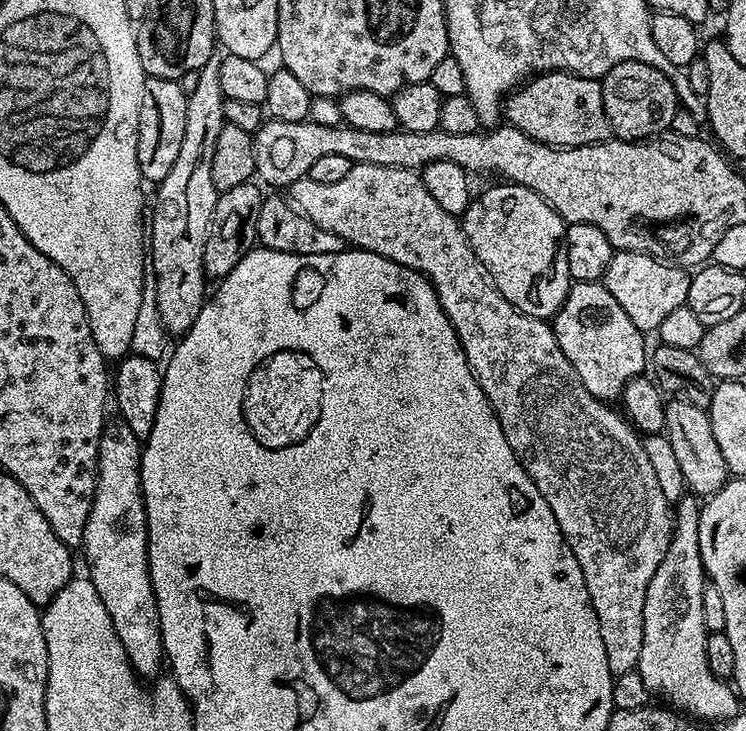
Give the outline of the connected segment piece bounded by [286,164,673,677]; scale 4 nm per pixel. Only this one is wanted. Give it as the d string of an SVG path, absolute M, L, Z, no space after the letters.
M353 164L350 174L346 174L346 178L341 178L338 182L322 182L319 184L305 178L291 184L286 189L286 196L297 212L301 212L303 216L310 218L310 222L314 222L322 230L330 230L334 234L338 234L338 238L342 238L345 245L356 250L373 252L382 258L392 260L395 264L401 264L410 270L420 272L432 283L440 299L442 310L448 315L454 330L458 334L470 370L476 375L476 380L484 391L488 404L496 412L498 422L502 426L502 434L506 434L506 442L510 442L516 459L520 461L521 466L526 470L526 474L542 494L542 498L546 498L546 506L550 506L550 510L562 530L564 541L570 546L574 558L578 558L578 566L582 566L586 590L590 594L590 602L594 606L594 614L598 618L602 630L602 642L606 646L606 663L610 665L613 677L637 671L642 654L646 590L650 586L654 572L658 570L658 566L662 563L667 547L670 546L673 513L670 511L666 494L662 494L662 489L658 487L658 478L654 478L654 470L650 466L650 458L646 458L646 450L641 437L634 431L631 423L617 409L616 413L612 406L609 406L605 401L597 400L595 396L590 394L590 390L586 390L586 386L582 386L582 378L578 378L574 366L570 366L570 358L566 358L566 354L562 354L548 320L539 320L537 316L525 316L496 289L494 278L490 278L486 266L482 266L482 262L478 262L478 258L466 238L461 221L450 215L446 210L442 210L442 206L438 206L438 202L434 202L434 194L430 194L430 190L426 190L423 179L413 169Z

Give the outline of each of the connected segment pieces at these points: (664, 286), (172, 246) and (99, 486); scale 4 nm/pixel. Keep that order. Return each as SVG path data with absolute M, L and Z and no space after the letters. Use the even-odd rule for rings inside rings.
M613 251L610 266L606 266L606 274L602 281L604 288L614 294L618 306L626 310L630 322L638 326L641 332L648 334L650 330L659 329L662 318L678 310L678 306L688 303L688 291L692 276L685 269L676 267L663 260L656 260L641 252Z
M214 54L200 67L198 82L194 82L194 90L188 93L186 134L182 137L182 147L178 150L178 159L174 161L170 174L166 174L166 178L160 181L155 189L155 192L157 191L156 209L150 212L150 276L156 282L156 305L158 314L162 318L162 326L172 338L183 336L190 330L190 326L194 326L194 318L198 318L206 299L203 254L206 250L218 195L214 186L214 178L210 174L210 166L214 164L214 142L218 142L218 133L226 123L222 82L218 82L220 62L221 57Z
M123 422L115 423L109 423L100 435L98 462L96 463L96 497L84 531L82 553L84 552L85 558L88 559L87 579L92 581L94 590L98 590L102 598L102 606L106 606L106 614L110 614L110 622L114 622L118 642L122 642L122 650L126 650L133 672L140 678L145 678L144 676L156 678L161 675L160 667L163 664L165 667L166 657L158 618L158 606L148 569L148 519L144 509L144 491L140 485L142 441L134 438L130 426L126 426Z

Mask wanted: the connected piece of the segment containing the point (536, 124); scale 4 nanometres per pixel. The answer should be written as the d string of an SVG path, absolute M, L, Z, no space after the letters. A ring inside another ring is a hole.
M552 72L552 80L544 80L544 92L536 92L536 88L532 88L532 92L513 91L502 108L507 123L513 128L522 130L530 138L543 144L554 144L557 148L577 148L583 144L598 144L612 136L612 127L602 106L600 80L585 80L582 76L573 76L571 72ZM556 80L564 84L560 92L556 92Z

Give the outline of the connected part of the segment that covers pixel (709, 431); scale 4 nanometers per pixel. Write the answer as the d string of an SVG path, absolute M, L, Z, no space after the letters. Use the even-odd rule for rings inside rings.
M683 398L669 399L664 409L666 422L663 435L668 437L670 447L678 457L678 466L682 466L685 489L697 498L707 498L721 492L730 479L730 473L726 466L726 458L722 458L722 450L718 441L714 439L714 426L707 411Z

